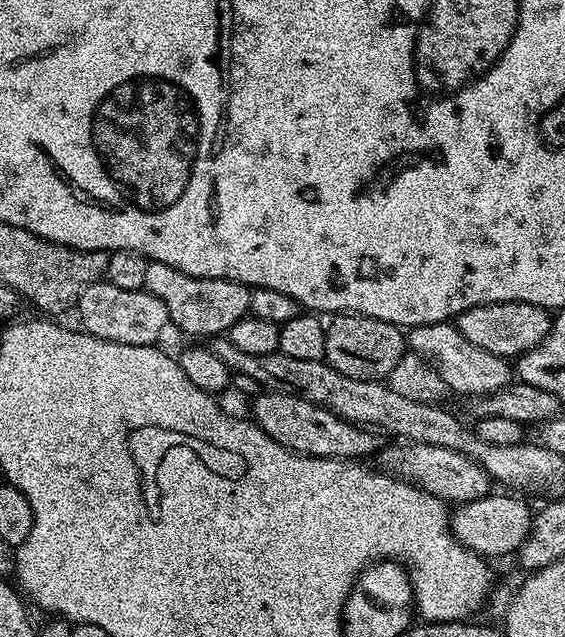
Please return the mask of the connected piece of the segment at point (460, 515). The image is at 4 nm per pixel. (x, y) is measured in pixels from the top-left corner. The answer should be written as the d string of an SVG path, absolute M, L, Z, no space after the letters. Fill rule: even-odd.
M490 493L481 499L459 504L451 512L452 535L462 546L469 547L474 553L485 557L508 555L519 552L532 528L533 508L528 508L520 498L512 493L496 495Z

